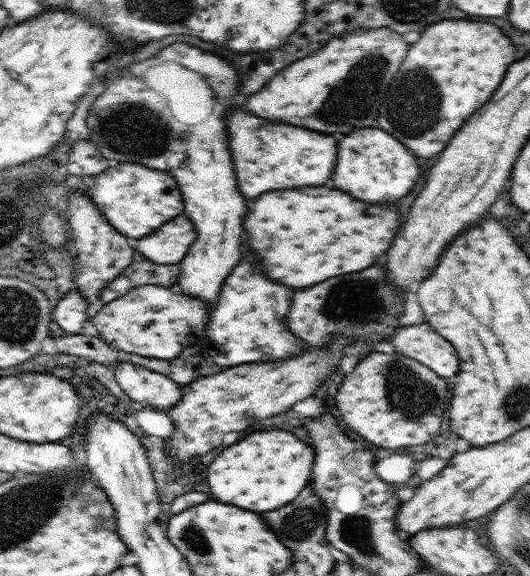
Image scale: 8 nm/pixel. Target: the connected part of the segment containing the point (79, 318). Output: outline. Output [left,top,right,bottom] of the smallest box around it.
[52,289,87,334]

